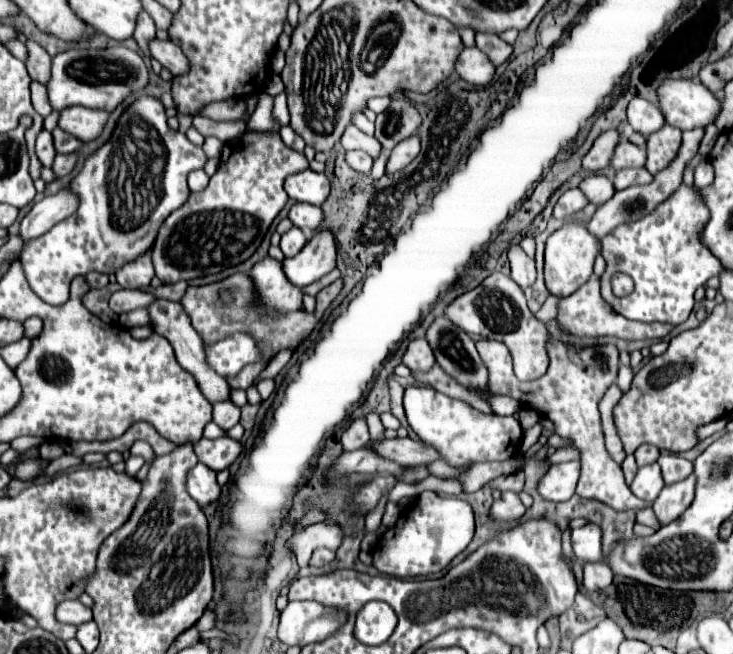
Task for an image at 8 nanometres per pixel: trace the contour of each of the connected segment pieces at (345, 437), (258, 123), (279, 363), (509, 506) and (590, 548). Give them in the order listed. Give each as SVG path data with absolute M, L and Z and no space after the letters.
M356 418L342 434L340 442L344 446L344 450L358 450L362 448L366 442L370 440L370 434L368 434L368 426L366 426L366 420L364 418Z
M262 92L258 96L256 102L256 110L248 122L248 130L256 130L256 132L268 132L268 130L278 130L280 126L276 124L276 120L272 118L272 108L274 108L274 98L266 92Z
M292 349L281 350L275 358L271 361L268 367L260 373L260 376L256 378L256 382L253 385L256 386L260 380L264 378L274 378L278 373L286 366L291 356L293 355Z
M502 492L502 496L492 504L492 516L496 520L518 520L526 512L516 492Z
M586 524L584 528L572 530L572 548L576 558L584 562L602 560L602 528L598 524Z

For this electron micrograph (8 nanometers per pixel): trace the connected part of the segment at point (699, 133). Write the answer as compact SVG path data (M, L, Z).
M702 128L684 132L682 148L680 148L676 160L672 160L672 164L670 164L666 170L658 172L658 174L654 176L654 182L652 182L652 184L648 184L648 186L632 186L632 188L626 188L626 190L616 192L606 204L602 204L602 206L594 212L592 220L588 222L588 232L594 234L594 236L598 236L598 238L604 238L604 236L606 236L608 232L612 232L616 226L620 226L620 224L628 224L628 222L636 222L636 220L648 216L650 212L654 212L656 206L662 204L664 200L668 200L668 196L674 194L674 192L678 190L678 186L682 184L682 172L684 172L684 166L696 156L702 136L704 136L704 130L702 130Z

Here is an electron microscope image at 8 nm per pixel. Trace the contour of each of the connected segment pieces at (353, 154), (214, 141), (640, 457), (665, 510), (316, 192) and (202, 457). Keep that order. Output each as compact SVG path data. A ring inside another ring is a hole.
M348 150L346 152L346 162L350 168L354 168L356 172L362 172L362 174L370 174L370 168L372 168L372 158L362 152L362 150Z
M208 136L208 138L206 138L206 142L204 142L204 146L202 146L202 150L206 152L206 156L208 156L208 158L220 156L220 150L222 150L222 142L220 142L218 138L214 138L214 136Z
M644 444L640 446L636 452L634 452L634 458L636 458L636 464L638 466L646 466L646 464L654 464L660 456L660 450L656 446L650 446L650 444Z
M688 476L678 484L662 488L660 496L652 502L652 510L656 512L660 526L670 524L690 506L690 502L694 500L694 484L694 476Z
M306 168L306 170L290 174L286 178L284 190L296 202L320 206L330 194L330 180L326 178L326 174L320 174L320 172Z
M222 436L218 440L202 438L194 444L194 454L198 456L198 460L212 468L214 472L228 468L238 458L240 452L242 452L240 442L232 440L230 436Z

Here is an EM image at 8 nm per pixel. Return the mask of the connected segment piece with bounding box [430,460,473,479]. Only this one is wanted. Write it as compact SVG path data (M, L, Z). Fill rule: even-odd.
M436 460L436 462L432 462L432 464L430 464L430 474L434 474L434 476L439 478L449 479L459 476L462 472L468 470L468 468L472 465L473 464L469 464L468 466L464 466L462 468L452 468L443 460Z

